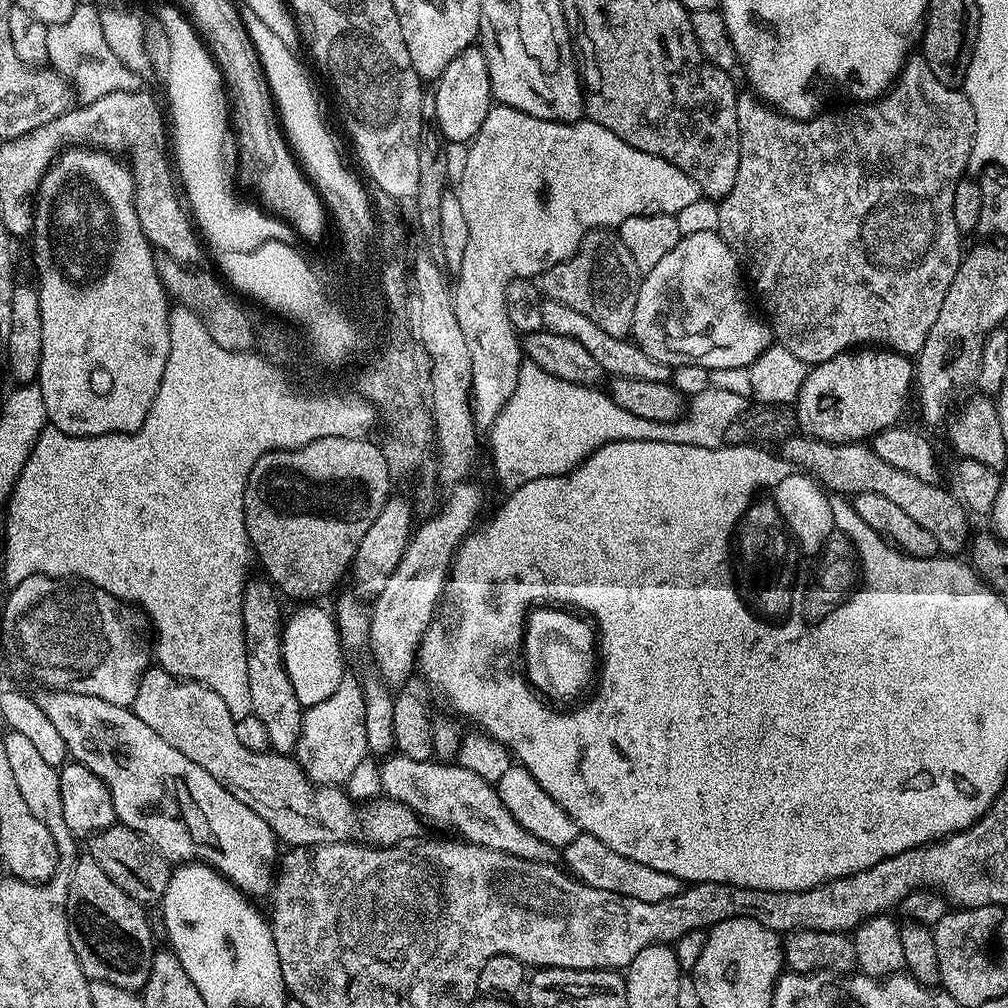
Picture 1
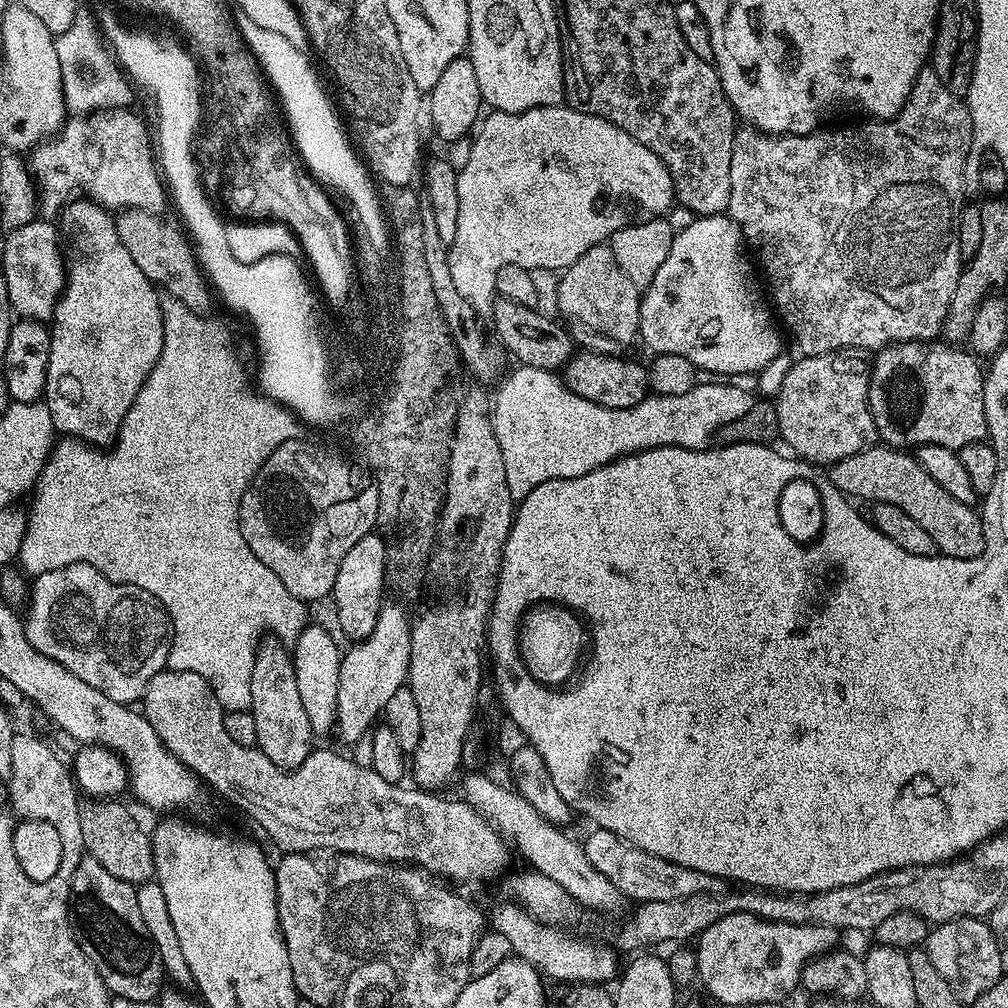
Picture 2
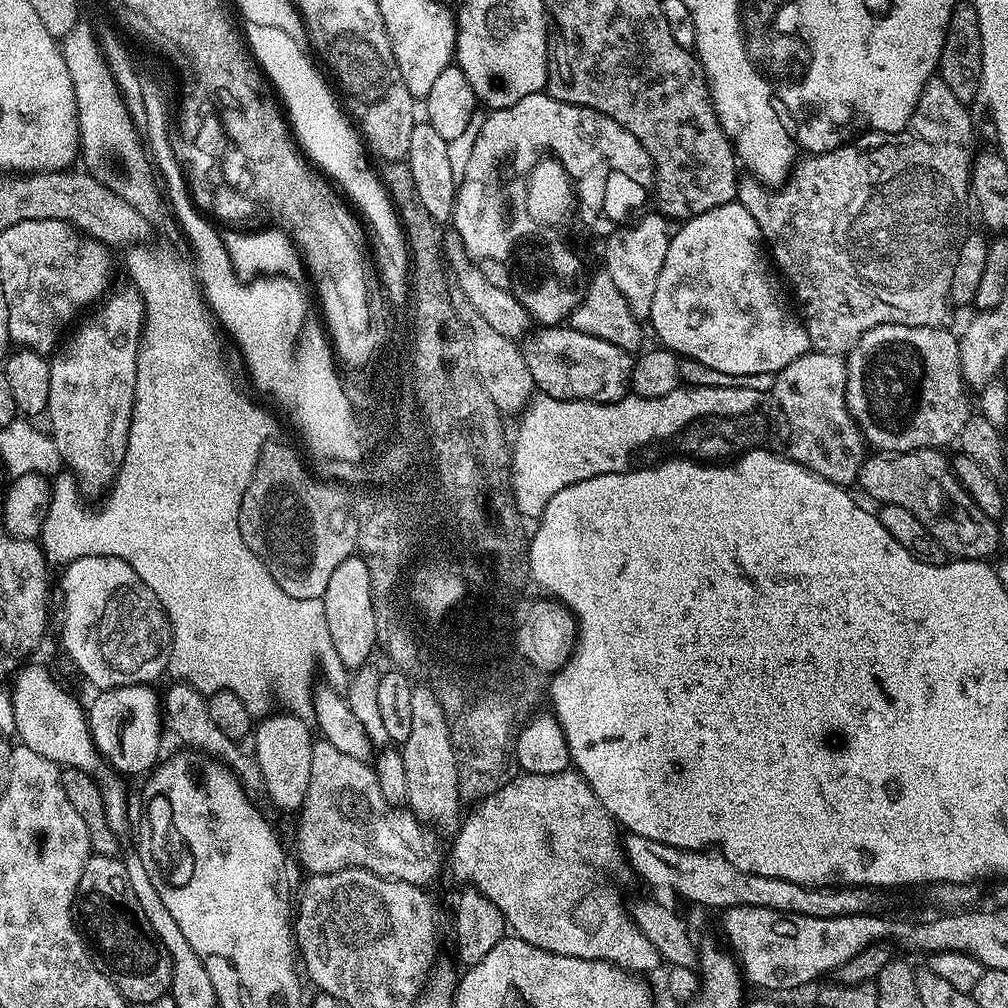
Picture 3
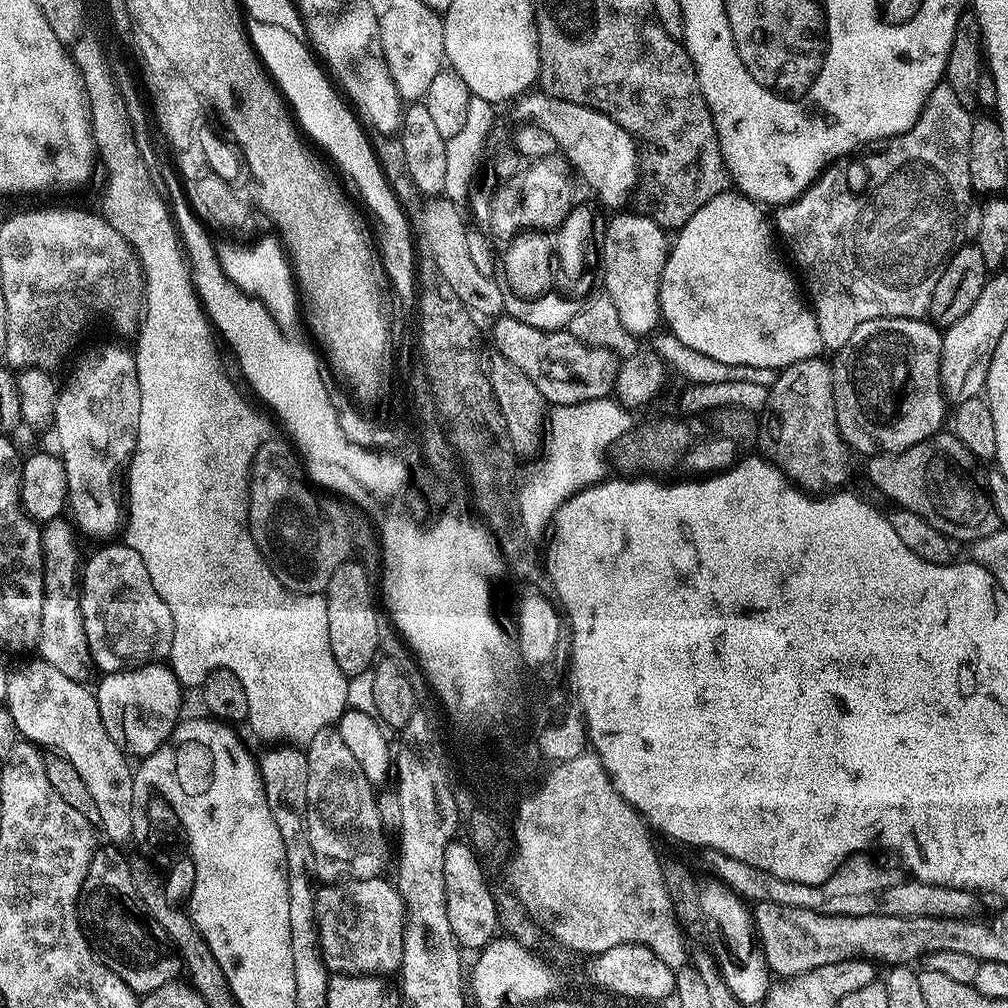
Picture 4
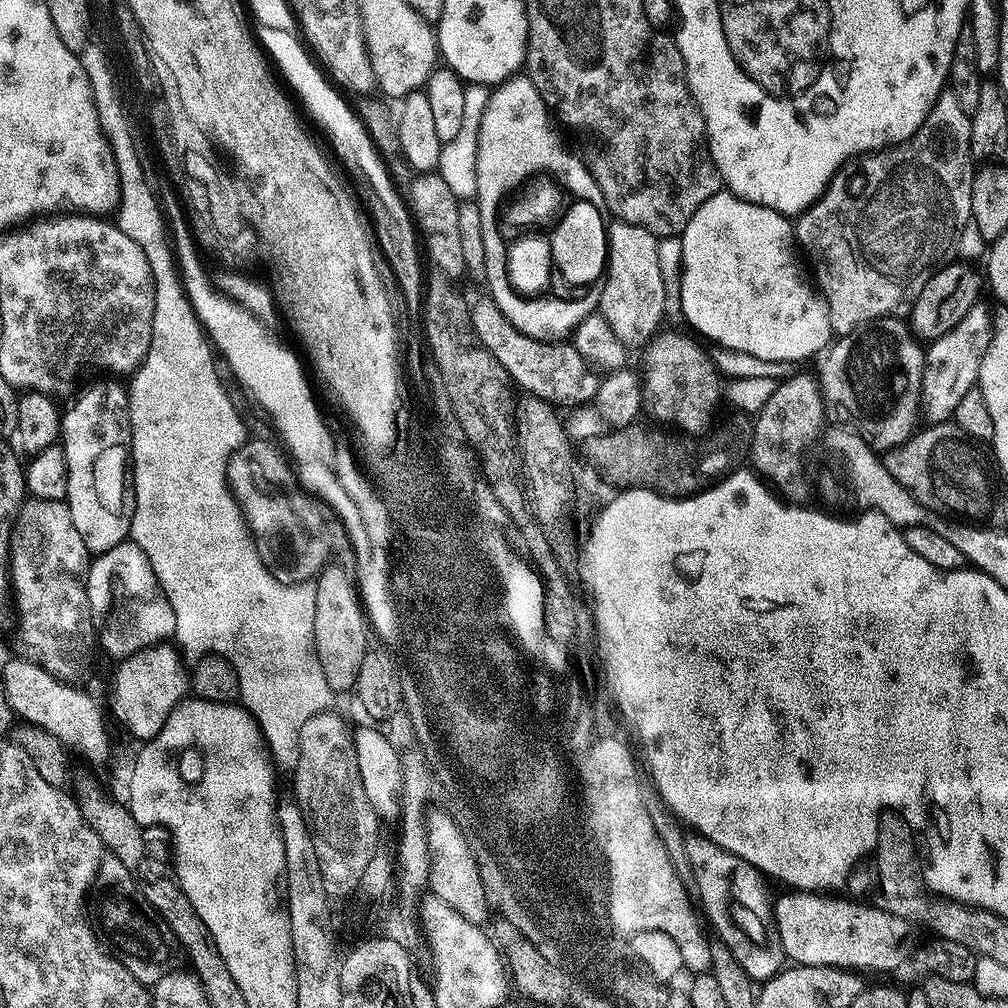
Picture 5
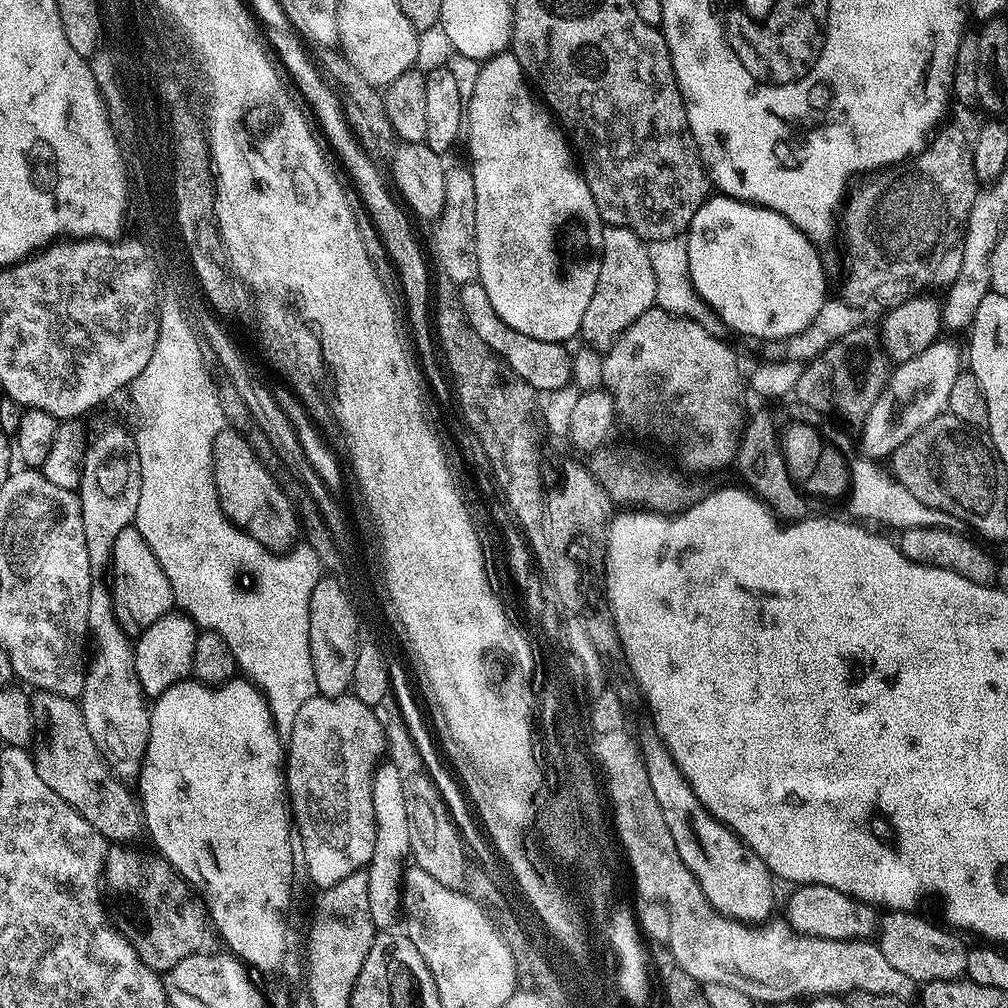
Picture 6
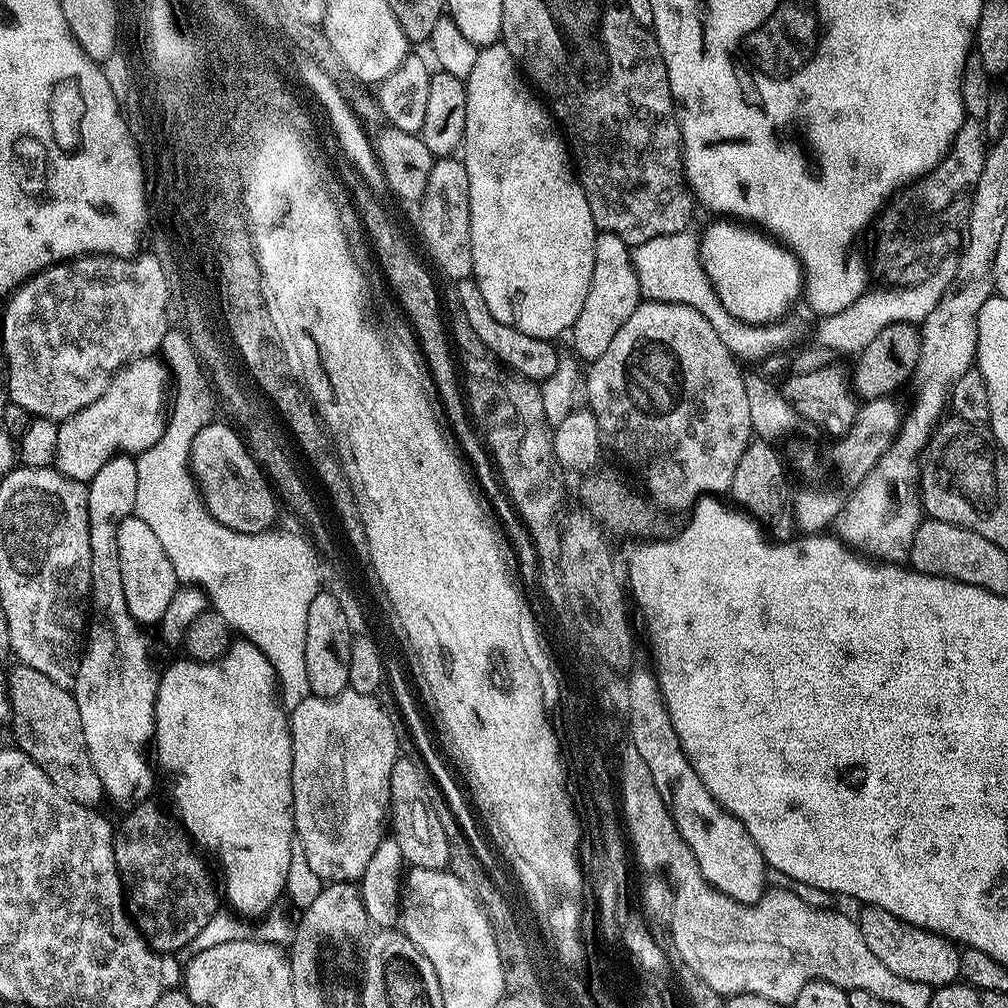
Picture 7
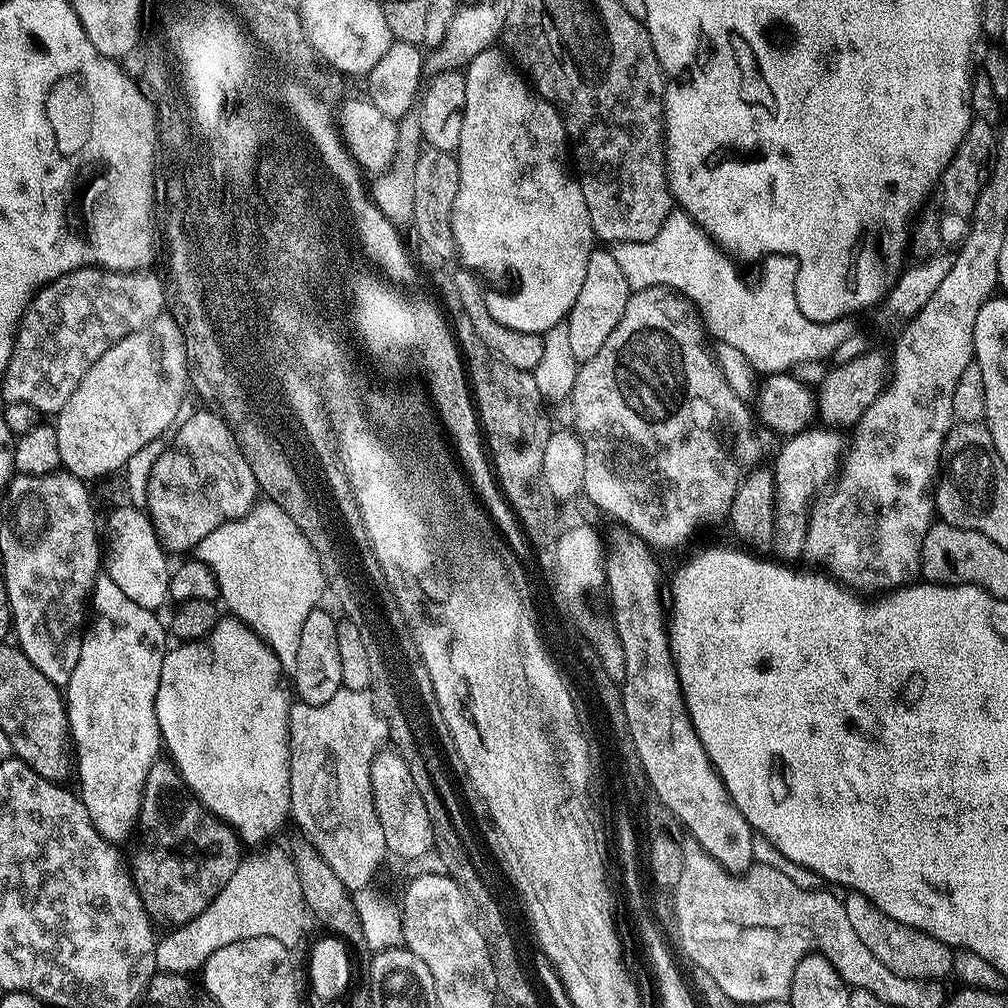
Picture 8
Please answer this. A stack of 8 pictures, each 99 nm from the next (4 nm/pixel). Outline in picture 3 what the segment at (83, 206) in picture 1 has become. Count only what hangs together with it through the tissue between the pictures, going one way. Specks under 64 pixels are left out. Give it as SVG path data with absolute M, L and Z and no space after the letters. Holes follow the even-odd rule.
M127 287L109 291L95 309L97 312L59 345L50 360L50 402L46 413L46 420L52 423L50 435L60 451L61 461L70 469L79 487L88 492L103 493L111 485L128 449L136 397L136 355L140 349L140 335L144 332L144 297L136 287Z

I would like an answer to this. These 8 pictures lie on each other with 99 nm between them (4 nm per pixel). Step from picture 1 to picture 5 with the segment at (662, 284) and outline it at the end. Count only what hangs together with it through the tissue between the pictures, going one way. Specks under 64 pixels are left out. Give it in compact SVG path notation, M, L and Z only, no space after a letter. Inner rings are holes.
M727 190L715 192L710 199L702 202L702 206L698 206L680 236L682 320L693 328L693 333L701 332L696 334L705 341L713 340L720 344L721 349L745 351L771 362L797 363L815 352L823 353L829 347L828 339L834 336L830 314L824 297L814 287L806 268L804 273L797 248L796 233L789 217L761 204L751 204Z

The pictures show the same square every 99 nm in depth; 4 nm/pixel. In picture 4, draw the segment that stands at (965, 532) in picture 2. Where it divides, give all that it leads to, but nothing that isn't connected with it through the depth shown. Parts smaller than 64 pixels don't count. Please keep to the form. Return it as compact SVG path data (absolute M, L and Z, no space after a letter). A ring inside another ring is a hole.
M941 430L936 433L936 435L931 436L930 438L926 438L922 442L918 442L914 446L910 446L906 450L902 450L901 452L893 452L891 454L877 454L871 459L867 461L868 463L868 478L869 480L890 500L893 500L893 505L899 506L905 512L913 512L914 514L918 514L922 518L926 518L926 522L930 522L930 526L934 526L939 532L944 533L945 536L949 538L956 538L956 535L959 534L963 528L980 528L983 529L985 525L984 523L988 520L988 512L990 516L990 497L982 487L981 481L980 484L975 480L974 477L968 473L968 463L973 463L974 457L971 452L967 448L966 445L959 440L959 438L948 430Z

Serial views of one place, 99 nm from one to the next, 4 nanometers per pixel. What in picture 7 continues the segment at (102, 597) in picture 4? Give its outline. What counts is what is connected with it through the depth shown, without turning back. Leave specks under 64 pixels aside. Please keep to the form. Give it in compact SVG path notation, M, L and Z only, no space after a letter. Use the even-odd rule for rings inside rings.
M135 514L127 516L118 526L116 534L118 544L118 566L122 574L122 590L126 594L126 606L130 614L141 626L159 625L162 614L166 614L166 606L170 606L170 598L174 598L178 581L174 574L174 566L170 558L166 558L166 550L162 550L162 542L154 535L154 530L142 522Z

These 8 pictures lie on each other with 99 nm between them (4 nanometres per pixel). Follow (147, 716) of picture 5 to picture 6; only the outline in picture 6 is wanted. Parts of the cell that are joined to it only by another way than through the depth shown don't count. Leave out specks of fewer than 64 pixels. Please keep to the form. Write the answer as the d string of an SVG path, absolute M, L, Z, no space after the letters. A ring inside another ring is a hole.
M173 610L135 637L132 650L134 670L147 697L160 697L178 681L187 679L192 674L197 635L196 624L183 612Z

